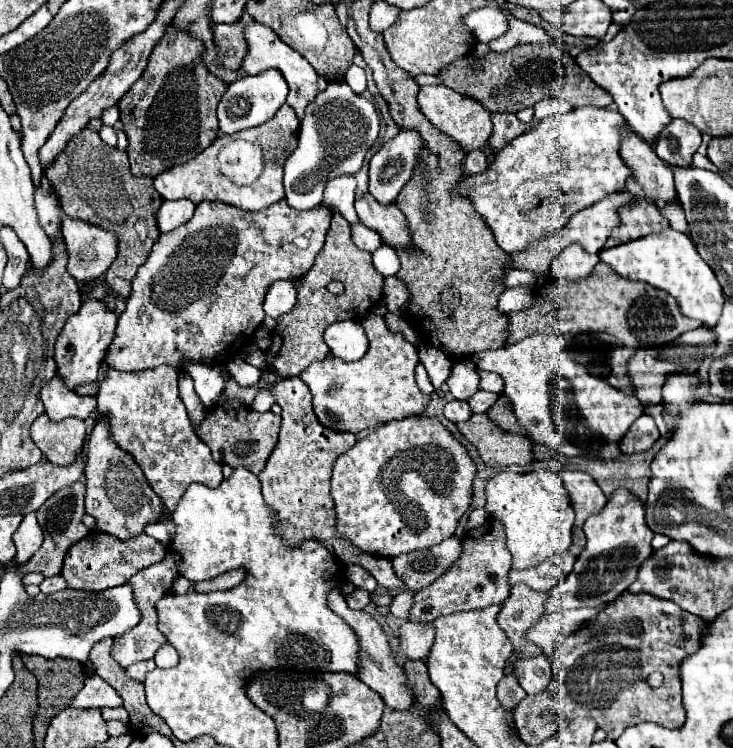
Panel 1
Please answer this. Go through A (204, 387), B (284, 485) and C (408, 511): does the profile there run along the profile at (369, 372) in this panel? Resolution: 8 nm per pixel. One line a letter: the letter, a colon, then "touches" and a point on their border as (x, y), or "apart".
A: apart
B: touches (315, 413)
C: touches (396, 420)

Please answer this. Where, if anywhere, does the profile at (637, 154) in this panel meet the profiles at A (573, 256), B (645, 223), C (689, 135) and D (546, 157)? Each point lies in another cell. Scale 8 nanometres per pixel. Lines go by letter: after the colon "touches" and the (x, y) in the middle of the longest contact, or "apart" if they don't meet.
A: apart
B: touches (652, 201)
C: touches (657, 155)
D: touches (619, 151)

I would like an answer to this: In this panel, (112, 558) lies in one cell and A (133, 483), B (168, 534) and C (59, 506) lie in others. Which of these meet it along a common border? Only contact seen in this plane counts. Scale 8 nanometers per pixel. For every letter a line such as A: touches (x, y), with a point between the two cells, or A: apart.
A: touches (117, 536)
B: touches (156, 538)
C: touches (70, 549)

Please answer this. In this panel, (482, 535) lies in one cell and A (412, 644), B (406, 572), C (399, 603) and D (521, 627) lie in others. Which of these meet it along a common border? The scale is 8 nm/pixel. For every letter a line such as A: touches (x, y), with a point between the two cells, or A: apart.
A: touches (418, 622)
B: touches (446, 570)
C: touches (411, 606)
D: touches (507, 595)

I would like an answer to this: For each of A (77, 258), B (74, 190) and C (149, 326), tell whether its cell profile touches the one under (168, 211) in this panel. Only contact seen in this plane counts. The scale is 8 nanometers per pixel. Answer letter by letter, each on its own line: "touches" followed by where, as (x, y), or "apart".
A: apart
B: touches (156, 217)
C: touches (181, 224)

